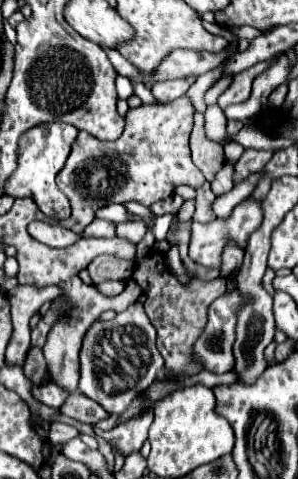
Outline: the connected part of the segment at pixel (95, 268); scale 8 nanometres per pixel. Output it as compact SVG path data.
M111 255L95 257L87 267L91 279L95 285L103 281L115 281L115 279L129 279L133 273L133 261L123 261Z

